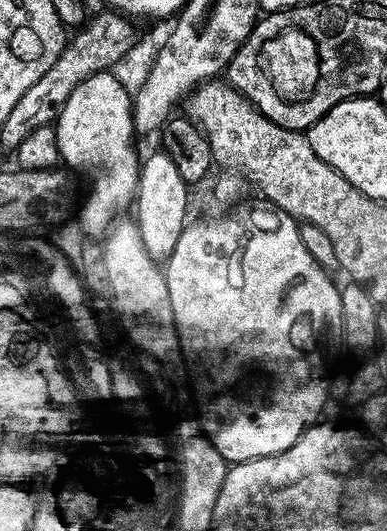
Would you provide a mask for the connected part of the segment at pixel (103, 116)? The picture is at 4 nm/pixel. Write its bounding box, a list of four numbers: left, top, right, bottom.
[54,70,142,235]

